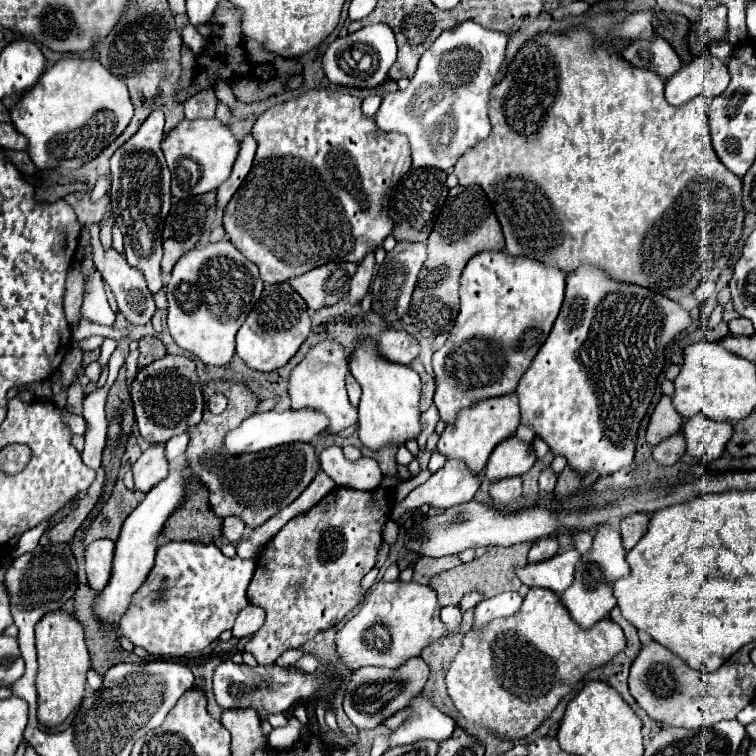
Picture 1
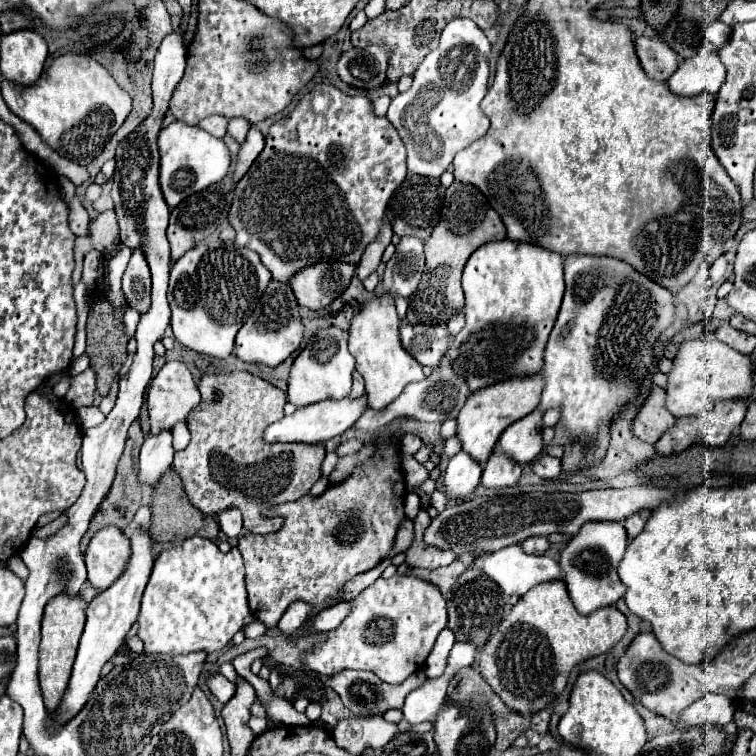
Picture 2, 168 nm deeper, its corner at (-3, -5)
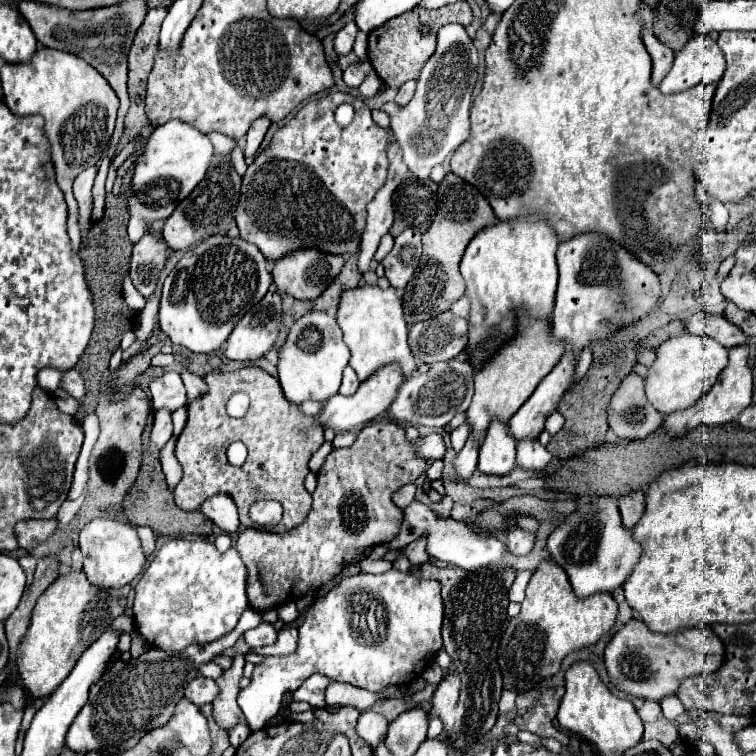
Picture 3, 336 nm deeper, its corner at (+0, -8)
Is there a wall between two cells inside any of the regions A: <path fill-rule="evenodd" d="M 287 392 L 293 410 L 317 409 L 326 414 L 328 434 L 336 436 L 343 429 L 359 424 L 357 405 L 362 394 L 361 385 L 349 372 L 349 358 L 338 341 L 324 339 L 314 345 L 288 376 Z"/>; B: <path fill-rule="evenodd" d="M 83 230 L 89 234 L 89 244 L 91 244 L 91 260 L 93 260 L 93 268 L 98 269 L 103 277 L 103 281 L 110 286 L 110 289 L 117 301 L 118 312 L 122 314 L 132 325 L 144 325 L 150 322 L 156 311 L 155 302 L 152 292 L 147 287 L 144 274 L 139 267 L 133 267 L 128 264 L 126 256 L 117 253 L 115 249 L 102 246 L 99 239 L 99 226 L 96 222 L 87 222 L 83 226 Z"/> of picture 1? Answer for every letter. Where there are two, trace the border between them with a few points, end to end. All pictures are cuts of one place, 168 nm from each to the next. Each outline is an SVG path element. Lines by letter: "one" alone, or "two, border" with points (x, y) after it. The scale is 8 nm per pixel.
A: two, border (350, 373), (345, 377), (345, 388), (349, 402), (356, 407)
B: one

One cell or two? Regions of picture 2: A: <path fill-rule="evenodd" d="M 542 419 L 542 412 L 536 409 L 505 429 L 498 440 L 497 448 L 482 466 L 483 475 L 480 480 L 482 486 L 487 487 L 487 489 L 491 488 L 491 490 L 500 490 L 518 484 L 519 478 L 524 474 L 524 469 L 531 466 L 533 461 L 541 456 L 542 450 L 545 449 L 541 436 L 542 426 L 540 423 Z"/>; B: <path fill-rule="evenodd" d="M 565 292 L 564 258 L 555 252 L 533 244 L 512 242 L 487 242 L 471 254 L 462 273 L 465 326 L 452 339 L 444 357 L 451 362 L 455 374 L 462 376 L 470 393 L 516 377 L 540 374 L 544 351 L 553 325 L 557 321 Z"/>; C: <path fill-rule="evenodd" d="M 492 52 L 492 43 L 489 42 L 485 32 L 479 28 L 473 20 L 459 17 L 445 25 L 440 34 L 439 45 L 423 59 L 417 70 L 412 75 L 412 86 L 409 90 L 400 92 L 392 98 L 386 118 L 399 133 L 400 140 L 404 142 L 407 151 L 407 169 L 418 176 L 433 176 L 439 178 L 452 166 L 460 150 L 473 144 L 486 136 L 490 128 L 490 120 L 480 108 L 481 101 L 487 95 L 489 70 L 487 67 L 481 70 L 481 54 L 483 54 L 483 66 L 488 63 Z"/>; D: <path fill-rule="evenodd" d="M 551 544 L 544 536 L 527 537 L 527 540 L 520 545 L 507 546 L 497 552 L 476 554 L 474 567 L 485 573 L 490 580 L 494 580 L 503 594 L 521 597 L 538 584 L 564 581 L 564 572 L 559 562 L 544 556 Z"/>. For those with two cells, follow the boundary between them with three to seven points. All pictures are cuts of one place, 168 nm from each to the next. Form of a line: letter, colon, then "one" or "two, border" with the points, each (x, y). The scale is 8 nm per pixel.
A: two, border (496, 448), (518, 463), (523, 469)
B: one
C: one
D: two, border (520, 544), (520, 547), (528, 553), (543, 555)

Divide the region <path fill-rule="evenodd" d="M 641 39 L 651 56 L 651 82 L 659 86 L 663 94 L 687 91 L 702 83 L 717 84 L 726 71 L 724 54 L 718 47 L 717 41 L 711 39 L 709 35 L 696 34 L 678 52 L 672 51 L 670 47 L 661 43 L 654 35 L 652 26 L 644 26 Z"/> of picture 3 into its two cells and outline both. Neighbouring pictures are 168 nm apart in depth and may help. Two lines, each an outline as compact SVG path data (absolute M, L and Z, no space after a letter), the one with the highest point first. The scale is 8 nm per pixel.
M644 26L641 39L651 56L651 82L659 86L664 76L670 72L675 52L656 38L652 26Z
M696 34L680 51L675 52L670 72L660 82L659 89L663 94L674 94L702 83L717 84L726 66L717 41L709 35Z

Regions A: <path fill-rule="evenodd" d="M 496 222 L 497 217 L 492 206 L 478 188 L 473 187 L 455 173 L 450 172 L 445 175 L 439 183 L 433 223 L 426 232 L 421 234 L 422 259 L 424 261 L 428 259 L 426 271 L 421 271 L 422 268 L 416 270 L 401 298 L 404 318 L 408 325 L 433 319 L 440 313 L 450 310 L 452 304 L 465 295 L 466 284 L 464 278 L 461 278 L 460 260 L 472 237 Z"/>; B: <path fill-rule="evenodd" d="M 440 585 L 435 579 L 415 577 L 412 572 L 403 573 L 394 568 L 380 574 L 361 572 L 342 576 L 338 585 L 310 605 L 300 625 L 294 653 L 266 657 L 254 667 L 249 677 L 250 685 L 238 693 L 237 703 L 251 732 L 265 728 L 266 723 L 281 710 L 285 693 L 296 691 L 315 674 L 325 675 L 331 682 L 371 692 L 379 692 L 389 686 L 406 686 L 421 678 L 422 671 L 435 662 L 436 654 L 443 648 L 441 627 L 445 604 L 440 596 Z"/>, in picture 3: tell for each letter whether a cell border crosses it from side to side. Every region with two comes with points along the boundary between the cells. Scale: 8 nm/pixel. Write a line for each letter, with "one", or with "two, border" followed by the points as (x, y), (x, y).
A: one
B: one

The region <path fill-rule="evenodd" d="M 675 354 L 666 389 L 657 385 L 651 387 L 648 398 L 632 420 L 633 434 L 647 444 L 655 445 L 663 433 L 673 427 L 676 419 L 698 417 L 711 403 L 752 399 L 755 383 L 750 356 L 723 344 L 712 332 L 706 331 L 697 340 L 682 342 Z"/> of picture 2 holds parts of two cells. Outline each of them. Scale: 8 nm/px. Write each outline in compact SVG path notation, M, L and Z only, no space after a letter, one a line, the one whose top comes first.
M704 332L701 338L682 342L675 350L673 368L667 375L666 408L676 419L684 417L698 417L708 405L716 401L737 401L752 399L755 383L752 379L750 356L744 356L741 352L723 344L712 332Z
M654 385L632 420L632 432L644 443L655 445L675 422L675 416L666 408L666 389Z

